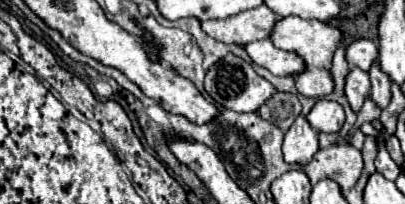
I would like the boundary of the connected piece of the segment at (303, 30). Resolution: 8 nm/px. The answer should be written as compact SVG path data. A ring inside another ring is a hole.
M287 16L287 18L279 20L271 34L271 40L277 48L297 52L305 60L307 68L305 68L305 72L295 76L295 84L297 84L297 90L309 98L327 96L333 92L335 82L331 80L331 60L333 60L335 48L341 44L341 38L343 38L343 32L339 28L323 24L319 20L305 20L305 18L297 18L297 16Z

